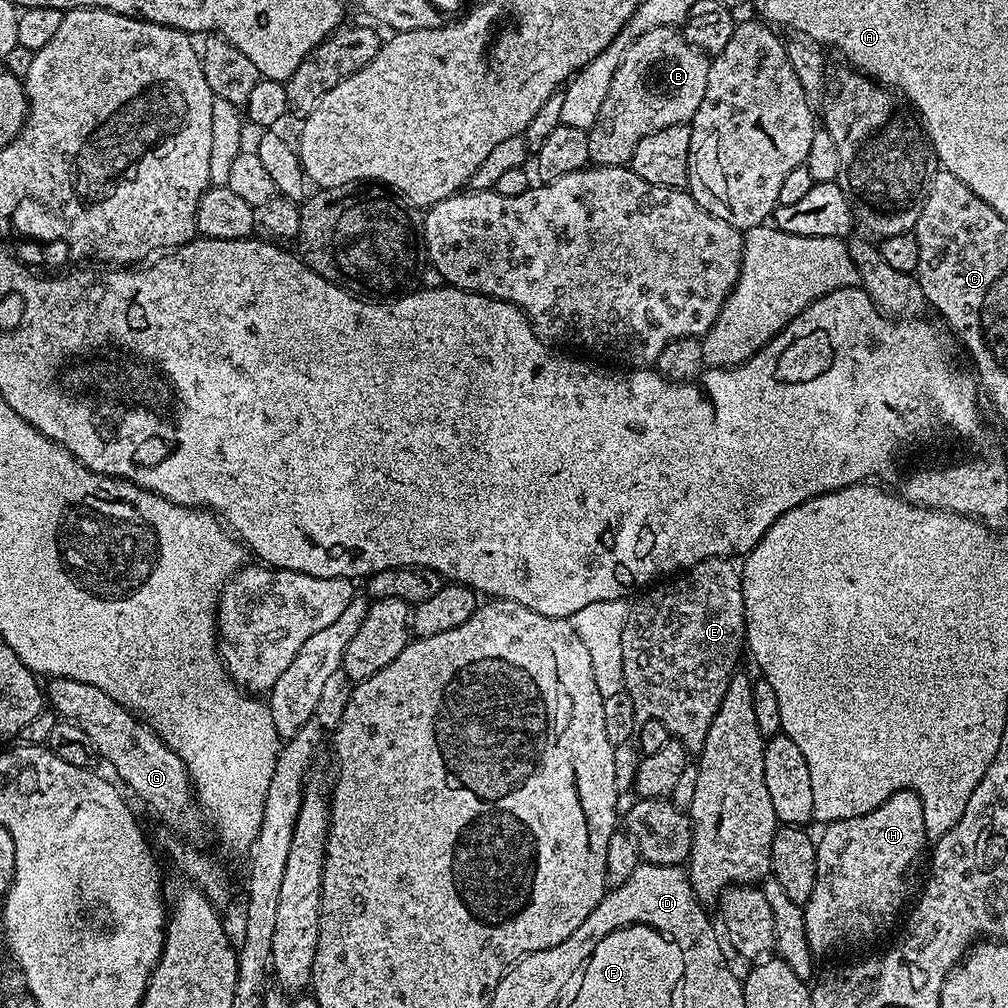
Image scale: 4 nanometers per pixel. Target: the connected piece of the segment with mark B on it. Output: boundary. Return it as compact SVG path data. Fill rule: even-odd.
M675 27L656 28L635 37L628 45L611 80L596 123L589 129L588 160L599 167L623 167L631 161L635 147L647 134L656 133L668 126L689 123L698 106L702 106L709 63L709 57Z

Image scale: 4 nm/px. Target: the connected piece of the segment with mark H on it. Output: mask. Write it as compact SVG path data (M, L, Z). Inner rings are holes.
M911 790L893 792L874 810L858 818L834 822L823 831L816 840L818 874L814 894L810 894L807 904L803 905L808 951L813 954L832 952L843 944L856 944L859 940L872 940L896 915L899 917L917 887L916 871L920 868L920 859L926 856L924 840L929 839L920 795Z

